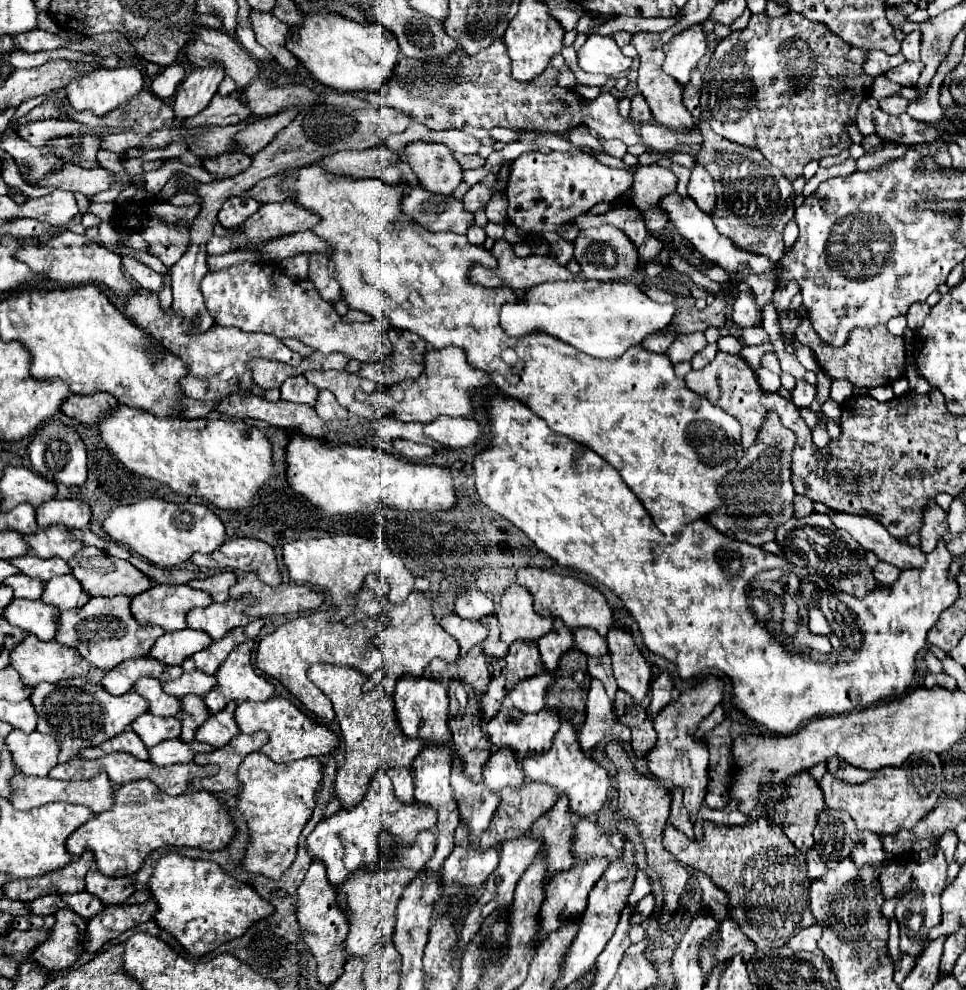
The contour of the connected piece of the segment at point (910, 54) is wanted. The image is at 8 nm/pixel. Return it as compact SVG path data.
M914 30L914 32L904 36L904 40L902 40L902 54L904 54L904 58L907 61L920 61L920 38L922 38L920 30Z

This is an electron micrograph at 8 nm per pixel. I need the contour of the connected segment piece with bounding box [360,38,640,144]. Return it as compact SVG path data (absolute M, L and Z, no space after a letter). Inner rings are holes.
M496 38L486 50L480 50L478 54L470 56L466 54L460 46L454 50L454 54L448 54L446 58L436 58L434 62L422 62L416 58L398 58L398 68L394 68L394 78L392 82L384 82L382 90L374 94L360 94L360 98L372 102L374 106L390 106L394 110L402 110L404 114L410 114L414 122L420 122L432 130L442 128L458 128L466 134L476 136L478 140L486 138L488 132L496 126L502 128L512 128L516 132L546 132L546 134L566 134L576 126L588 126L592 132L598 136L612 140L618 138L626 144L638 144L638 128L630 118L622 118L618 112L618 100L612 92L602 92L594 100L584 100L576 90L564 88L556 80L558 70L554 66L548 66L542 76L534 78L534 82L518 82L510 76L510 58L506 54L506 46L502 38ZM440 82L448 88L444 96L440 96Z

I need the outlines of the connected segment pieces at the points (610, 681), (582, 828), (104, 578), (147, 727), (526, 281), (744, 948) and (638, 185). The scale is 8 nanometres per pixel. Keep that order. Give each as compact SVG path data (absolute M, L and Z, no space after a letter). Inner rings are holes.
M606 654L604 658L588 658L588 674L590 674L592 678L602 680L608 696L614 698L618 686L616 686L614 676L612 676L612 662L610 662L610 656L608 656L608 654Z
M578 818L574 828L574 844L572 850L576 854L576 862L590 860L590 856L608 856L616 858L622 854L624 834L606 832L592 818Z
M84 546L80 552L74 554L74 558L68 560L68 564L70 564L76 580L84 586L84 590L90 596L110 598L110 596L126 594L126 596L132 598L132 596L138 596L138 592L146 592L152 586L152 580L146 574L142 574L138 568L134 568L128 560L114 558L114 556L106 554L100 548L94 548L94 546Z
M150 712L138 716L130 726L138 734L138 738L146 744L146 748L160 744L162 740L180 738L180 732L182 732L178 718L160 718Z
M506 250L504 266L498 262L496 276L490 270L474 268L472 282L482 284L486 288L512 288L512 290L526 290L526 286L536 286L538 282L552 282L552 280L566 280L574 278L564 266L556 262L554 256L526 256L518 258L514 250Z
M728 918L728 920L724 920L722 924L720 924L722 928L720 928L720 938L718 938L718 950L716 948L712 948L712 952L702 952L702 966L708 970L708 974L712 972L712 968L716 966L716 962L722 962L722 960L728 960L728 958L732 958L734 954L738 954L738 952L744 952L744 956L746 956L746 960L750 960L750 956L754 954L754 944L744 936L744 932L740 930L740 926L732 920L732 918Z
M638 164L638 170L634 174L634 186L626 194L626 200L628 204L636 206L642 212L646 228L650 232L656 232L656 230L662 230L668 222L666 214L662 214L656 208L656 204L664 194L670 194L674 190L676 190L676 176L668 168L662 168L658 164L650 164L650 166ZM648 216L656 218L654 226L648 226L648 220L646 220Z

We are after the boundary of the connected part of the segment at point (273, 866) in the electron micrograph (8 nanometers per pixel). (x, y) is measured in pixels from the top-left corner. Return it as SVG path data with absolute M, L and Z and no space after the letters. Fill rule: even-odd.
M252 752L238 768L242 790L238 794L238 810L244 814L250 828L250 844L244 856L248 872L280 878L296 858L298 838L316 806L314 796L322 786L322 762L304 758L286 764L272 762L262 752Z

